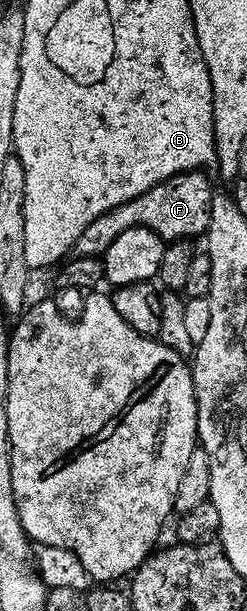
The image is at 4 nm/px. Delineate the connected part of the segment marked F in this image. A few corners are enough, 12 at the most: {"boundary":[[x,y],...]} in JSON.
{"boundary":[[202,170],[181,172],[100,214],[73,255],[101,257],[129,228],[201,237],[216,208]]}

